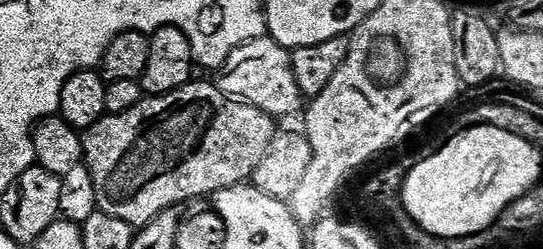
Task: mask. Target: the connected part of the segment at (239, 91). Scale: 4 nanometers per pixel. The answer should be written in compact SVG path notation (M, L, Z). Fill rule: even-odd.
M269 37L250 39L247 43L233 48L227 59L222 62L217 72L216 86L224 92L243 103L251 103L265 115L279 117L278 115L294 115L303 110L304 96L298 88L294 70L290 64L291 52L280 46L276 40Z

